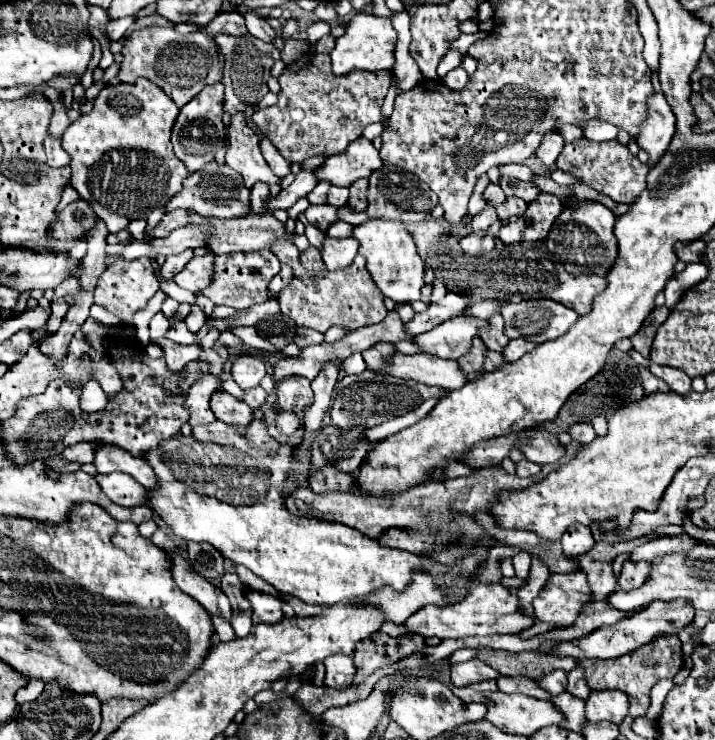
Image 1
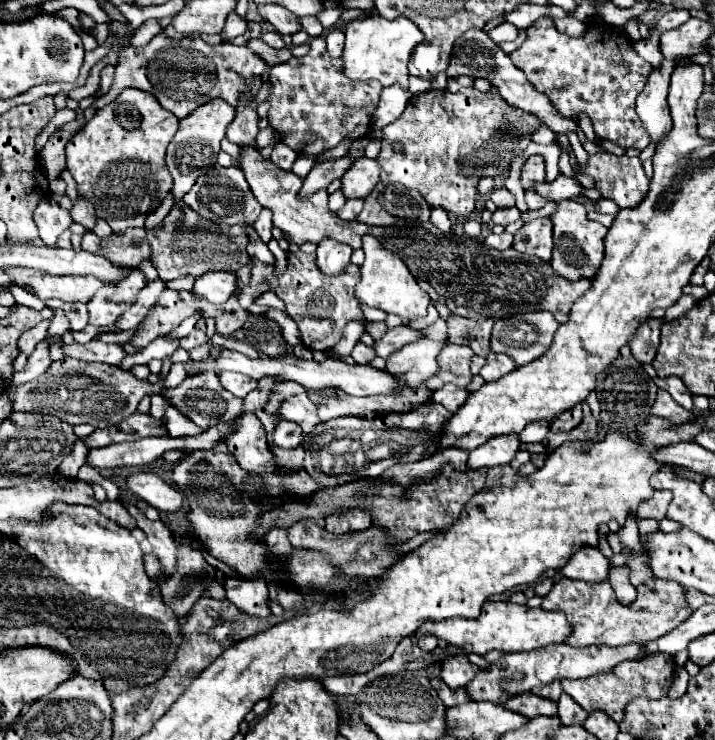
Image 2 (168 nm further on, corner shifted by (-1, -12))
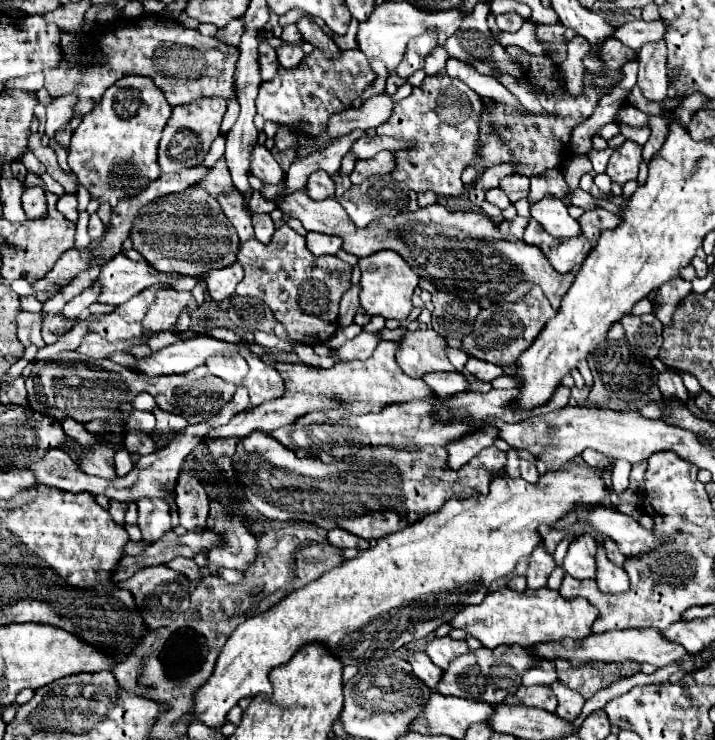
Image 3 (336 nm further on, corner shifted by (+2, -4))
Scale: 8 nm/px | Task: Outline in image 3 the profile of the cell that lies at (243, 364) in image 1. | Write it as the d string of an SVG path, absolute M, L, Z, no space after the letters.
M213 356L211 360L207 360L205 364L209 368L211 374L219 376L221 380L233 384L233 386L241 386L247 372L249 372L249 366L245 362L245 358L241 356L233 356L233 358L225 358L225 356Z

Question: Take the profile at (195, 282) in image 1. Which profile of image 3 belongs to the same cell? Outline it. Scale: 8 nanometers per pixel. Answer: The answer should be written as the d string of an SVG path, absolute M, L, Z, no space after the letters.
M235 262L227 268L207 272L205 282L207 282L207 290L209 290L211 298L215 302L219 302L219 300L229 298L229 296L235 294L235 286L241 278L243 278L243 268L239 266L239 262Z

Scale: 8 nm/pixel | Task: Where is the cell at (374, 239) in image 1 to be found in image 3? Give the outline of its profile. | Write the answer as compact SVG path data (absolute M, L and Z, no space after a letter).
M375 252L367 258L359 258L357 266L361 270L361 306L367 310L367 314L379 314L383 318L395 318L395 320L403 320L409 316L411 308L413 308L413 290L419 284L419 276L409 268L409 264L397 254L397 252Z

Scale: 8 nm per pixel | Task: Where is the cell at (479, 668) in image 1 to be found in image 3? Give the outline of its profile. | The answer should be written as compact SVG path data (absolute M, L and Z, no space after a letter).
M445 636L445 638L433 638L425 652L439 668L445 670L455 658L467 654L469 646L465 640L451 640L449 636Z

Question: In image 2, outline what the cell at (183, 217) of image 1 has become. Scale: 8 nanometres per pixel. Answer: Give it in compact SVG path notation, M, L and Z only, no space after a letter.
M126 230L122 234L112 234L102 238L100 256L116 264L118 268L128 268L130 264L138 264L144 258L150 258L150 246L146 240L146 230Z

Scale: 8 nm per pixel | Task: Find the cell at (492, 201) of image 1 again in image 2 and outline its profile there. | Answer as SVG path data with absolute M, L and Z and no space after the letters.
M500 188L500 190L494 190L492 194L490 194L490 200L498 206L498 208L510 208L510 206L514 206L516 204L516 200L514 200L514 196L506 190L506 188Z

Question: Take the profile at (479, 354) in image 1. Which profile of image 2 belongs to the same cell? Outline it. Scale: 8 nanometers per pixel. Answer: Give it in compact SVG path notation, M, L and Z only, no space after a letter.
M446 344L438 354L438 372L430 380L424 380L424 384L430 390L438 390L448 382L456 386L468 386L472 380L472 374L470 374L472 354L474 352L468 346Z

